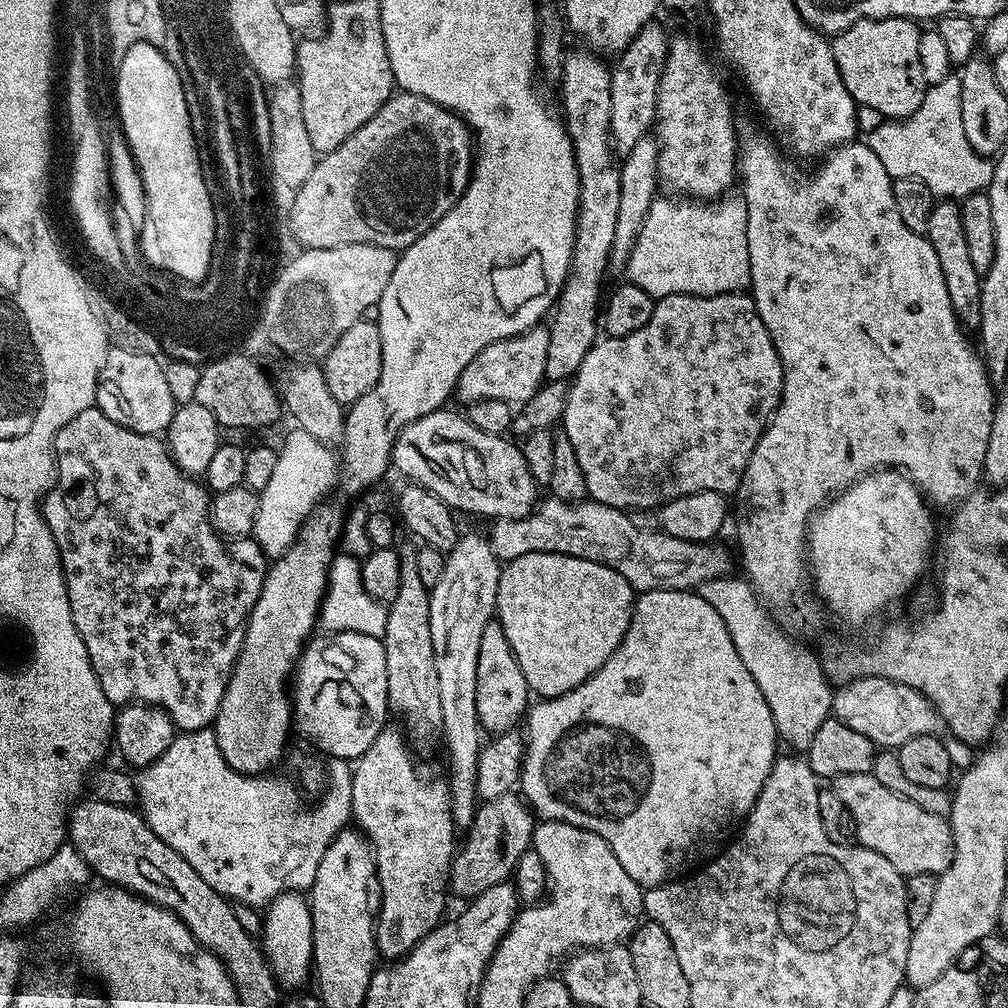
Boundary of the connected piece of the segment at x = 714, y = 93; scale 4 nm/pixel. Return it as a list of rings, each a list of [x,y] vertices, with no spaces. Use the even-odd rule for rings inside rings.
[[[688,36],[671,37],[668,57],[658,82],[656,123],[654,136],[660,145],[658,154],[659,183],[669,188],[669,193],[683,194],[705,202],[715,200],[727,193],[732,183],[738,180],[738,131],[732,121],[732,100],[724,89],[718,73],[712,69],[704,52]]]

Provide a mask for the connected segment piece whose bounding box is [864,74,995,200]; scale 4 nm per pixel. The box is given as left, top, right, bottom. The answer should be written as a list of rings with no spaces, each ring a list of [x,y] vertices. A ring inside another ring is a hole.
[[[949,74],[942,82],[929,85],[925,89],[922,105],[914,114],[900,121],[885,120],[882,126],[865,135],[864,142],[893,179],[910,177],[920,180],[938,198],[961,200],[972,193],[985,191],[993,180],[995,163],[976,154],[966,140],[962,125],[961,82],[956,74]]]

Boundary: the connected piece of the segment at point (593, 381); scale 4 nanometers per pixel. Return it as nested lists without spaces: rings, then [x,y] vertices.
[[[738,291],[723,292],[717,296],[688,296],[683,292],[677,296],[659,297],[654,306],[654,314],[650,314],[650,322],[646,322],[642,330],[634,330],[634,334],[625,336],[597,339],[586,354],[582,366],[571,377],[562,430],[570,438],[570,446],[574,446],[574,454],[578,454],[578,466],[582,466],[591,499],[621,510],[656,508],[659,504],[671,505],[678,498],[695,492],[735,493],[750,462],[750,454],[779,406],[782,393],[784,367],[751,295]]]

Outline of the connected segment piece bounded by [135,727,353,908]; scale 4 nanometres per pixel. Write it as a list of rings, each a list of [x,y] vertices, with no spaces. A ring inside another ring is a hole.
[[[207,727],[202,731],[179,733],[162,757],[137,773],[135,787],[145,823],[177,850],[208,886],[227,899],[262,908],[284,892],[311,889],[322,855],[351,819],[351,765],[345,760],[332,760],[329,765],[334,780],[318,806],[308,808],[300,802],[297,790],[290,783],[235,771],[222,758],[215,731]]]

